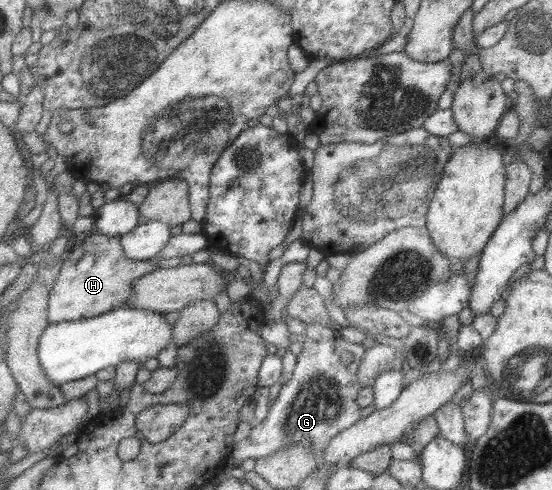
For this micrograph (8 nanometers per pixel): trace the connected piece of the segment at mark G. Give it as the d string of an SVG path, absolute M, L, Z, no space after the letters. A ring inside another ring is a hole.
M307 325L301 339L304 346L291 379L270 406L270 413L260 423L254 423L250 435L236 444L232 456L237 462L267 458L296 446L295 443L311 447L320 461L335 436L362 420L362 406L358 403L363 388L358 376L362 345L347 342L337 330L323 325ZM345 353L354 357L350 364L343 364Z

